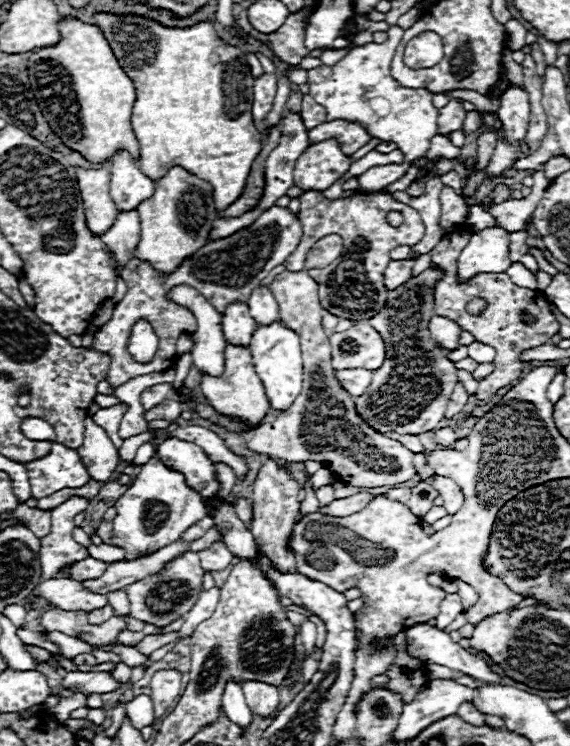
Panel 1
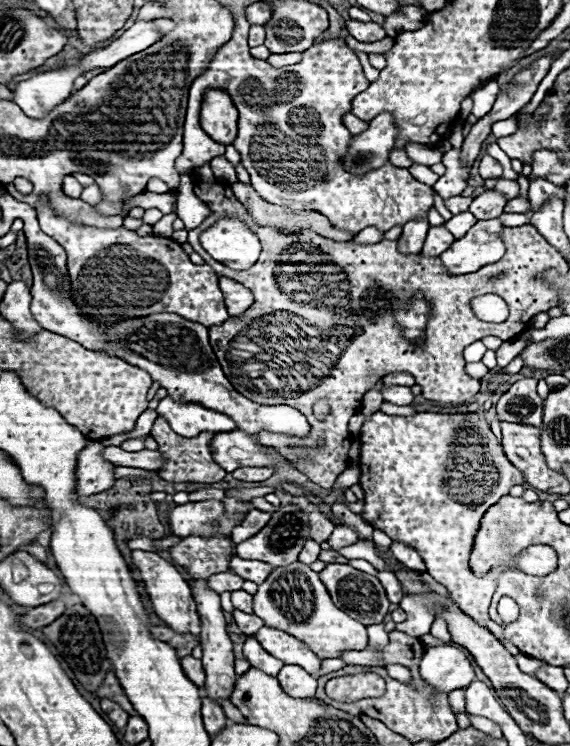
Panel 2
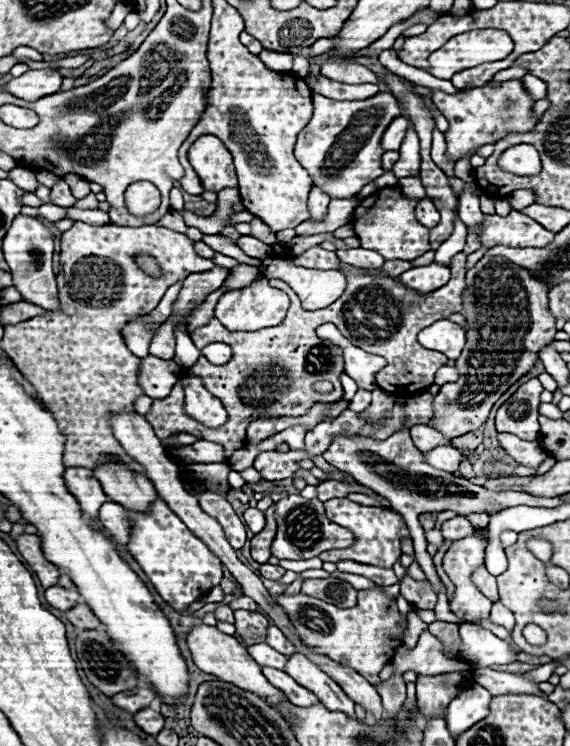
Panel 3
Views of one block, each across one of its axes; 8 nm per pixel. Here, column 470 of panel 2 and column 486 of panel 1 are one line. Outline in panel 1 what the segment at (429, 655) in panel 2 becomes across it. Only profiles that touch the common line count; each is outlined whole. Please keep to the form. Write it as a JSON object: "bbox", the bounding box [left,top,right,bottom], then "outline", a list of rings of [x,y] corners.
{"bbox":[406,624,500,682],"outline":[[[416,624],[406,630],[406,650],[414,658],[424,660],[426,664],[442,664],[454,672],[464,672],[482,682],[500,682],[500,676],[494,674],[486,660],[480,654],[464,650],[460,644],[454,644],[446,632],[440,632],[428,624]]]}

